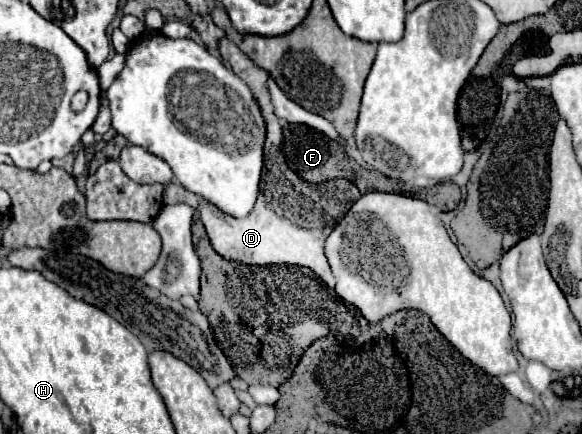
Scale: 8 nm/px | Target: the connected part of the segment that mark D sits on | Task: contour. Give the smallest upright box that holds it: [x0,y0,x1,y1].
[163,38,359,288]

